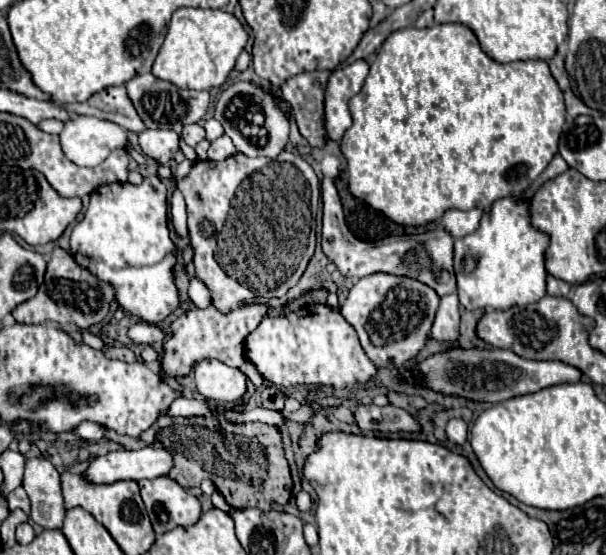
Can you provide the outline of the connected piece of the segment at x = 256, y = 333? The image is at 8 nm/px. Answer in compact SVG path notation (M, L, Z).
M312 305L306 313L288 313L280 317L264 317L262 323L246 337L246 357L256 365L260 375L276 387L292 385L328 385L334 389L354 385L358 381L368 381L376 373L374 363L362 351L354 327L342 317L340 311L328 305Z

